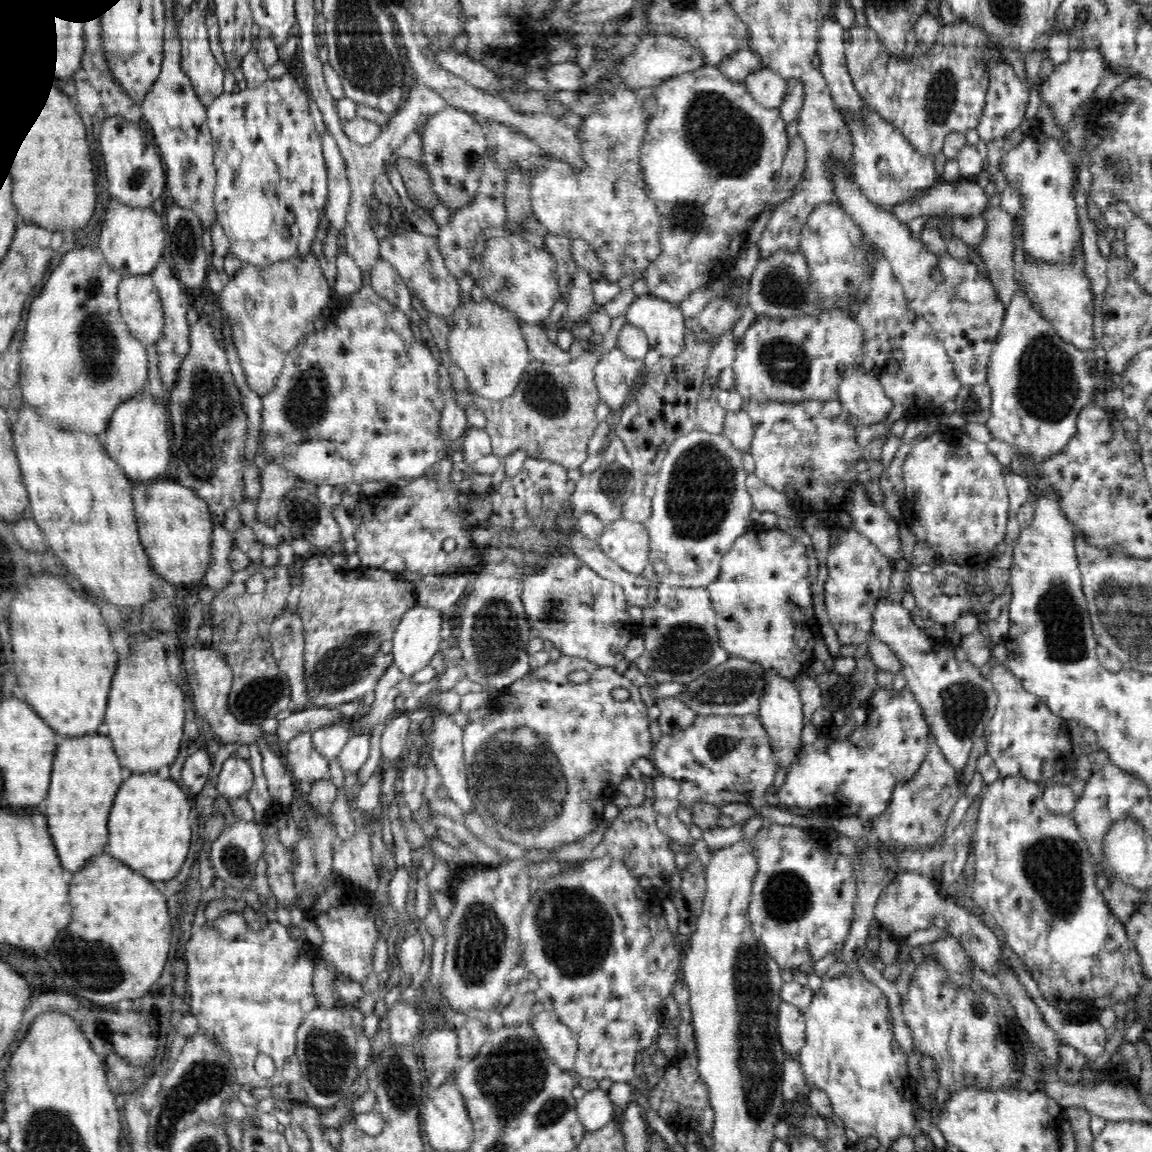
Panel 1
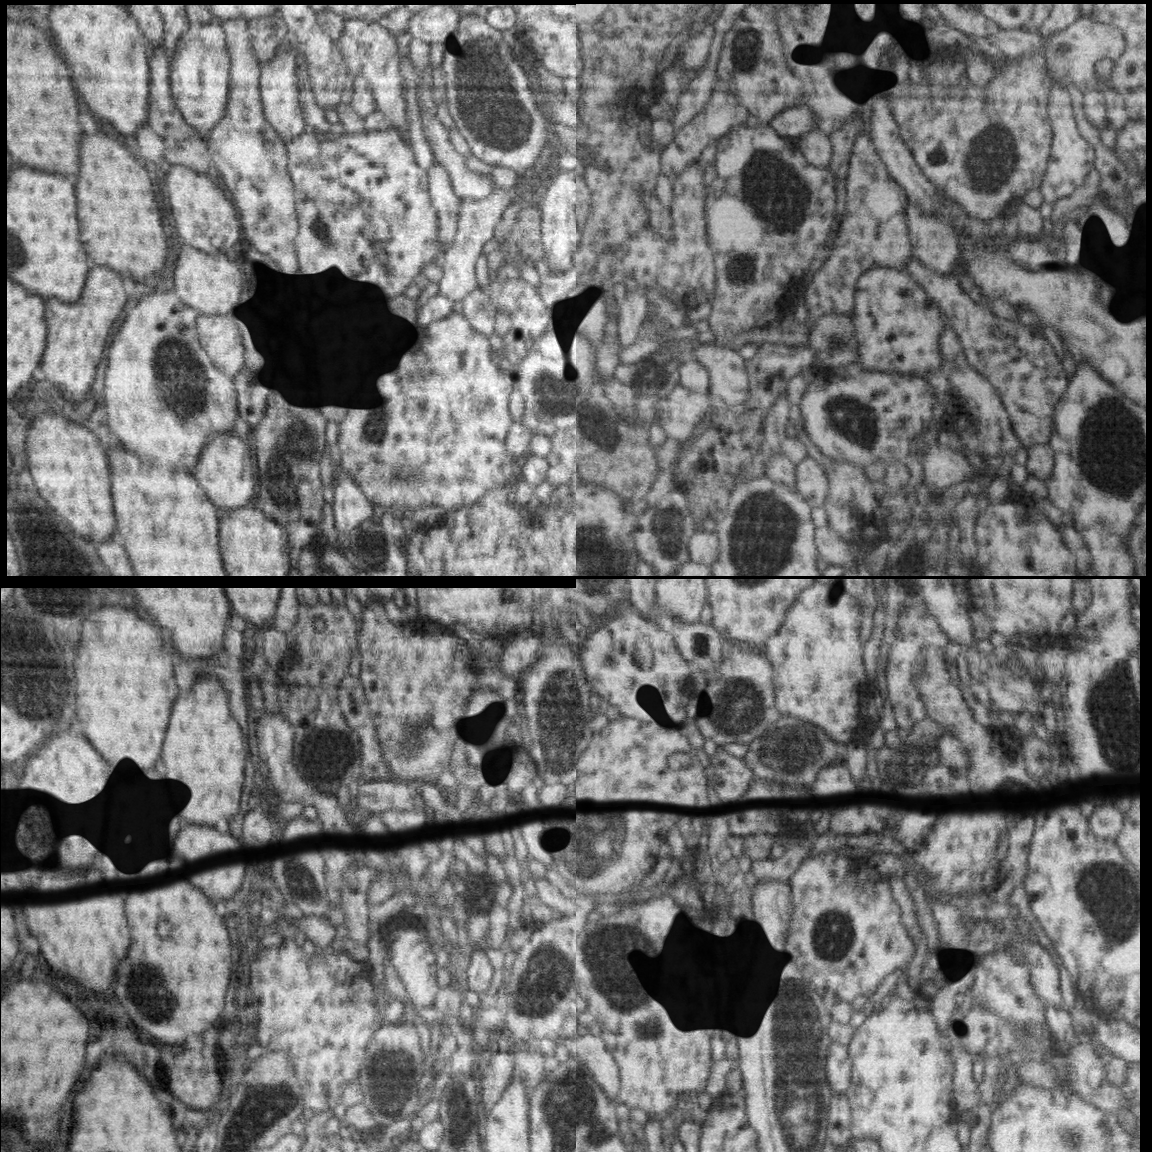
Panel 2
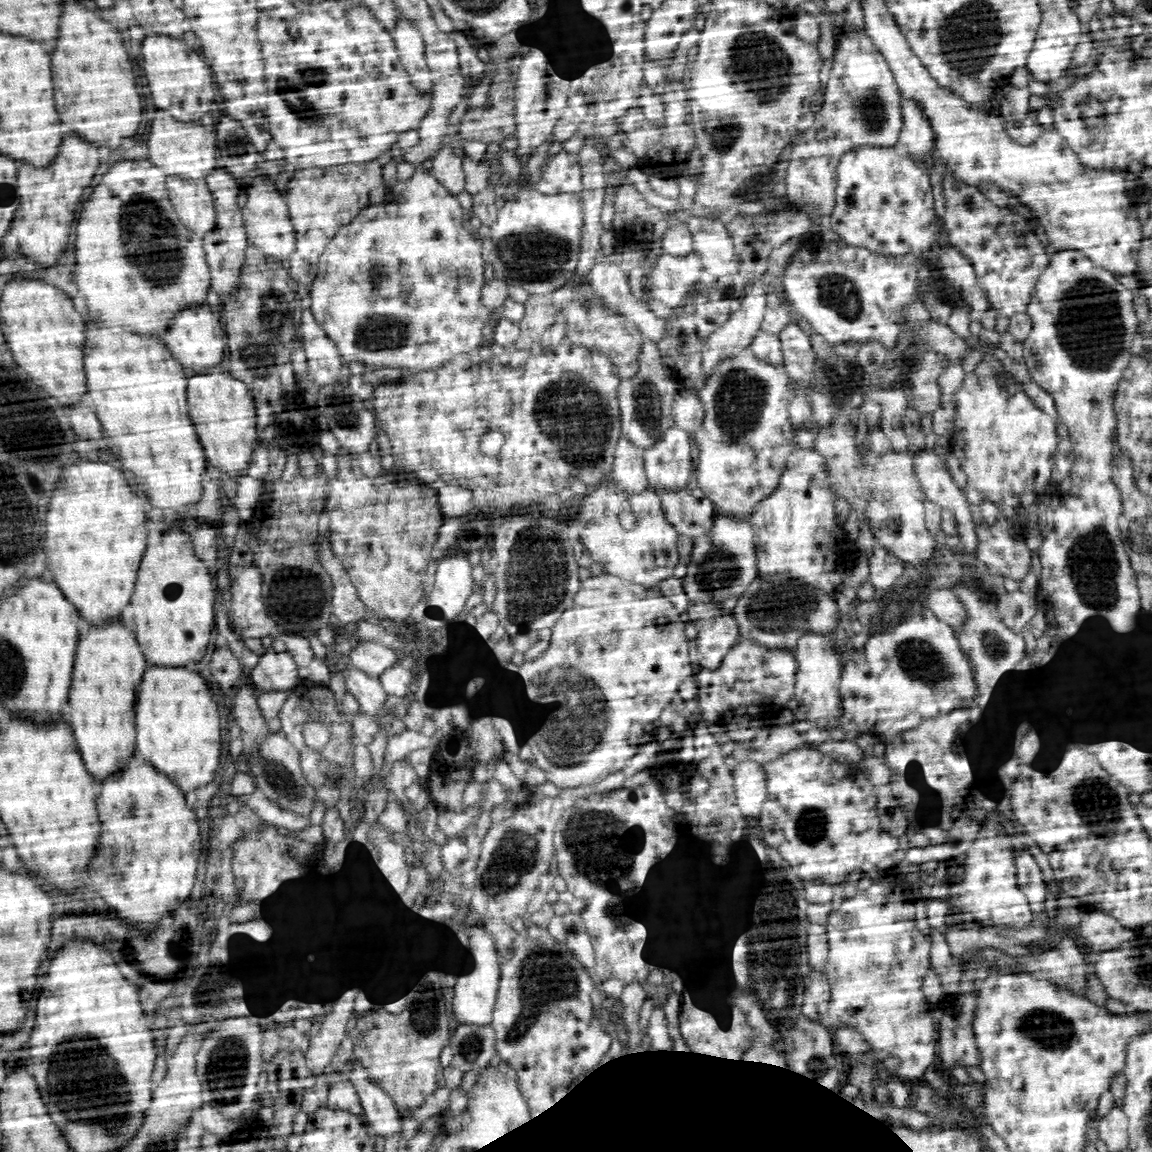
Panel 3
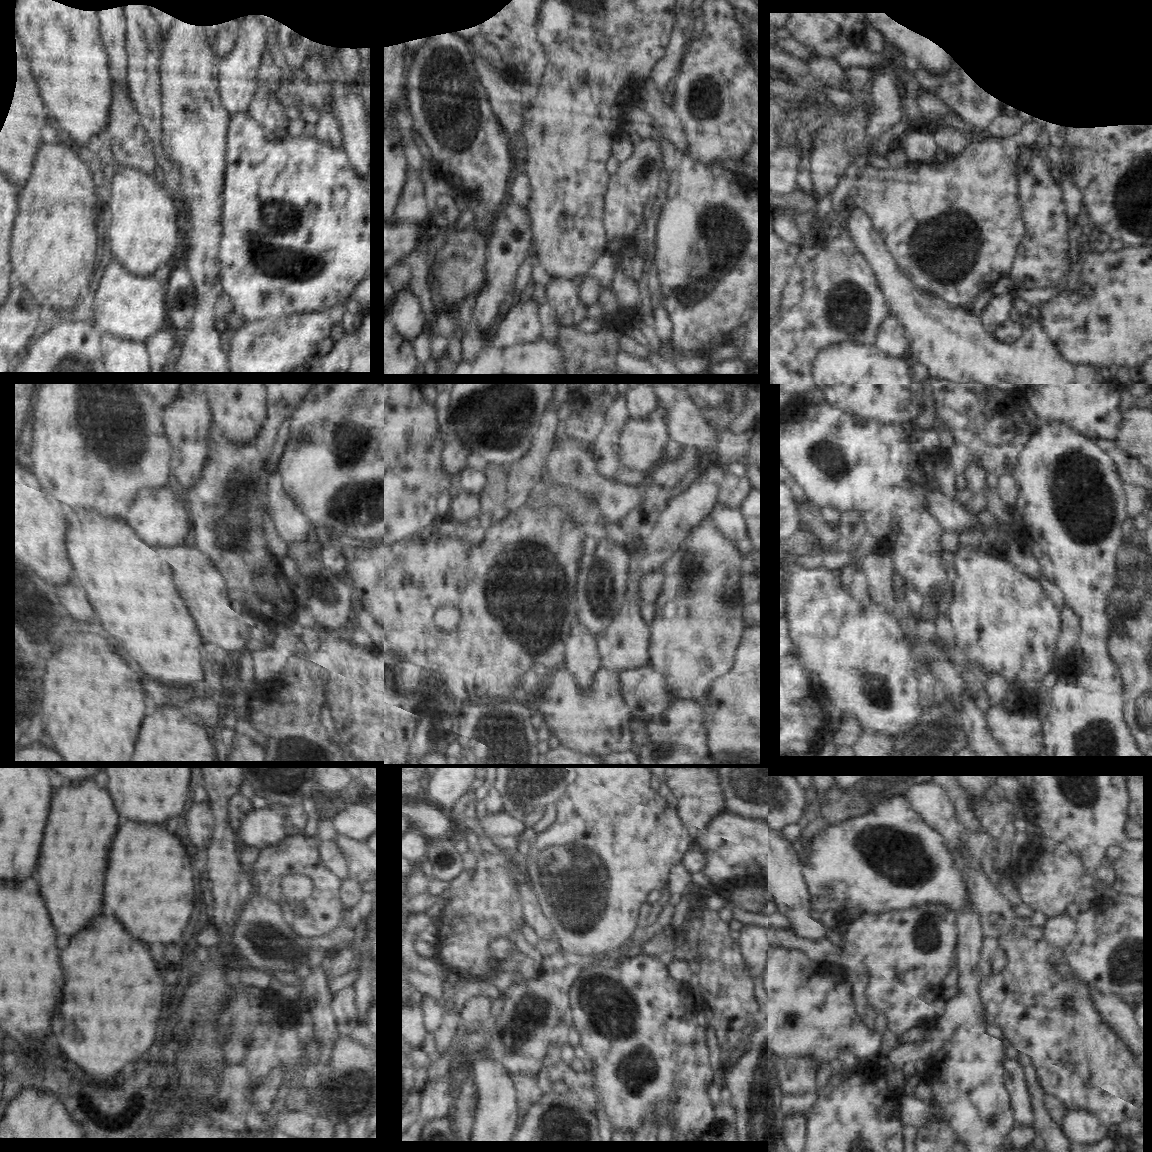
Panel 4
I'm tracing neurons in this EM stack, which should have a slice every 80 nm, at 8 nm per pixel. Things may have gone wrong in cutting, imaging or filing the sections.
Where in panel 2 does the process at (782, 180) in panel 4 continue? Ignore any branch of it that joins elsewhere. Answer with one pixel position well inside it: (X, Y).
(798, 121)

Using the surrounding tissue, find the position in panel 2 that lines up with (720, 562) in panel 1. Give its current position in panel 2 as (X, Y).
(779, 615)

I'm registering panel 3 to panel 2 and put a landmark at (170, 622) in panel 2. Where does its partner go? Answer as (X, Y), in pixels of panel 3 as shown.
(141, 467)

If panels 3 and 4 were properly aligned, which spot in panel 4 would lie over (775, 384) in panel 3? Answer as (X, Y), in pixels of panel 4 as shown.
(730, 555)

